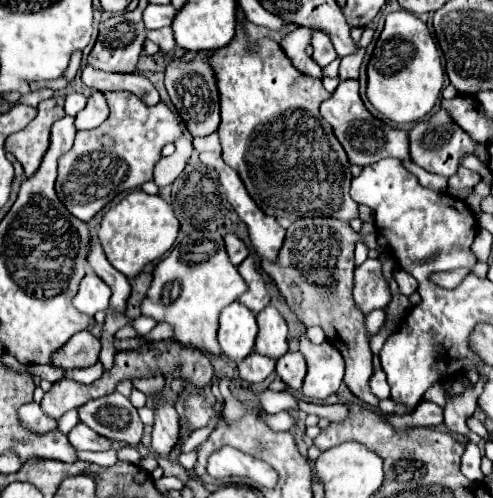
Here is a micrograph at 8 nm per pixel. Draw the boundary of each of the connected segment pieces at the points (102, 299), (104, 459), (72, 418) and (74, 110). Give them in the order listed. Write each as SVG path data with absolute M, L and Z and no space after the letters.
M88 272L82 282L80 282L80 290L74 296L74 306L88 316L94 316L100 310L108 310L108 300L110 300L110 288L108 284L104 284L94 272Z
M108 450L108 452L76 452L76 456L80 460L88 460L88 462L94 462L98 466L114 466L118 462L116 450Z
M72 410L72 412L66 412L66 414L58 420L58 430L60 430L62 434L68 434L76 424L78 424L78 412Z
M72 92L72 94L68 94L66 100L64 100L66 114L68 114L68 116L76 116L76 114L84 108L84 104L86 104L86 98L84 98L80 92Z

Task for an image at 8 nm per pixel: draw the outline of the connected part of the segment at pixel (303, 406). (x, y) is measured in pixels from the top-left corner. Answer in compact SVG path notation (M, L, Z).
M300 402L300 410L304 410L306 414L316 414L320 418L328 418L332 422L342 420L348 414L346 404L334 404L334 406L326 406L326 404L310 404L310 402Z

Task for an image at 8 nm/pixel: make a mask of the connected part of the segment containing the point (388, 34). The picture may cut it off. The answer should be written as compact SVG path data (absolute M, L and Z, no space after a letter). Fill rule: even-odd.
M404 10L388 14L368 64L366 96L372 106L394 124L414 124L432 112L442 88L444 66L441 52L428 26L418 16Z

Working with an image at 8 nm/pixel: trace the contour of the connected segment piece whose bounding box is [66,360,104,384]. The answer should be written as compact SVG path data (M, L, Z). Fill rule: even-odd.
M98 360L94 366L90 366L90 368L80 368L80 370L66 370L68 372L68 376L66 378L76 378L78 382L82 382L82 384L92 384L94 380L98 380L102 374L104 374L104 366L102 366L102 362Z

